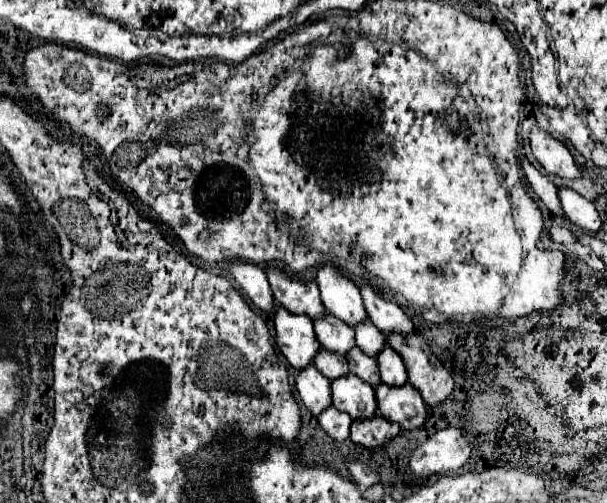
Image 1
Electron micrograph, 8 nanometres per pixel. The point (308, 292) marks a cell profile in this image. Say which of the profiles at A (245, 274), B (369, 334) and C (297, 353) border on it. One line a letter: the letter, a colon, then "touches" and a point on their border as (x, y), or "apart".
A: touches (271, 288)
B: apart
C: touches (295, 313)

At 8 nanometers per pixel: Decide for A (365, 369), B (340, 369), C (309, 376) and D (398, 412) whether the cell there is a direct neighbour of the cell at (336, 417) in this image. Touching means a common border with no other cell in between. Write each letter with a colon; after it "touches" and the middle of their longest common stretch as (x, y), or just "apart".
A: apart
B: apart
C: touches (323, 410)
D: apart

